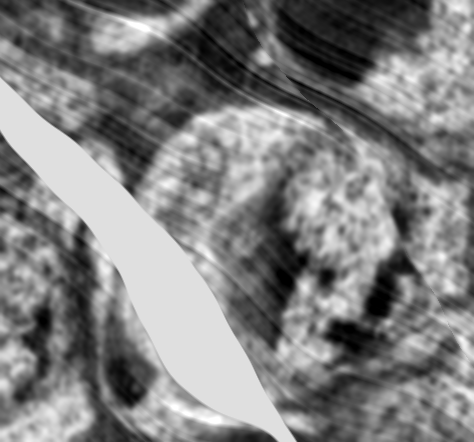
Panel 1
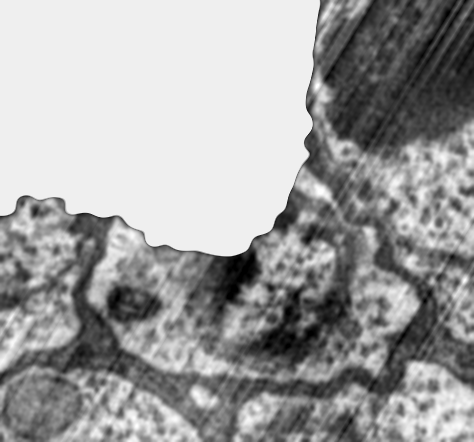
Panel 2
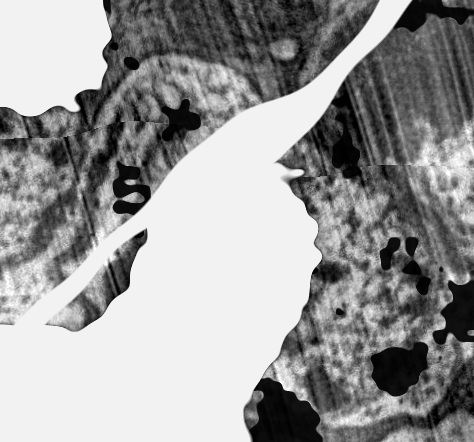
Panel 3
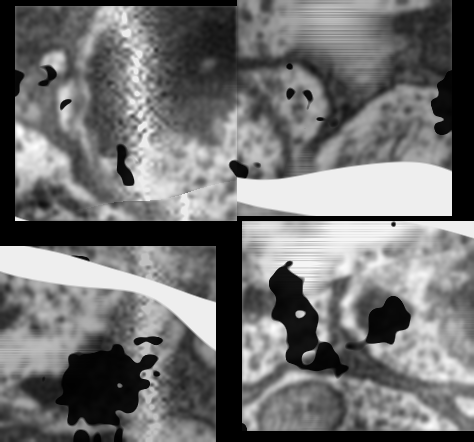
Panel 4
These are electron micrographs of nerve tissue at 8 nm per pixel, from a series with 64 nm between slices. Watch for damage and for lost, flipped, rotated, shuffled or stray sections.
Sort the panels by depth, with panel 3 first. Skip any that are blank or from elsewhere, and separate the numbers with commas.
3, 1, 4, 2

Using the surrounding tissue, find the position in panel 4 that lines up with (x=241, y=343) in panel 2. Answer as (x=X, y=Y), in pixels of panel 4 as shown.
(x=0, y=385)

